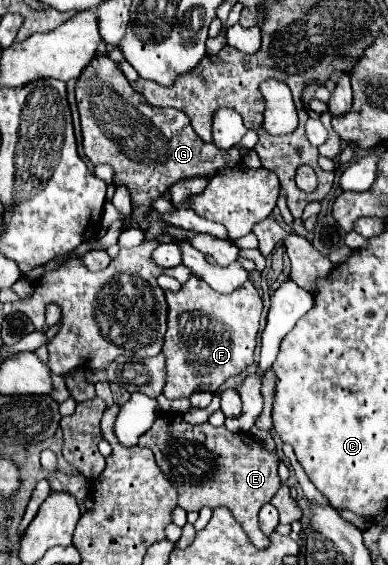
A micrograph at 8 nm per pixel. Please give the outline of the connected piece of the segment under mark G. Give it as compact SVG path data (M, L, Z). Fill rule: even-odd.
M95 56L81 72L75 84L77 108L81 116L83 148L93 164L111 164L115 170L115 186L123 184L131 192L131 202L137 206L135 222L151 210L151 202L163 196L171 184L193 176L211 176L223 167L241 163L236 147L219 150L215 144L205 144L191 128L189 118L175 108L153 108L137 94L123 72L109 56ZM123 100L139 114L125 114Z

